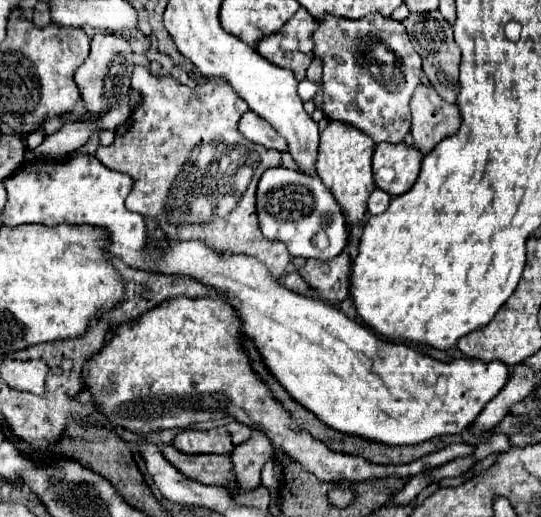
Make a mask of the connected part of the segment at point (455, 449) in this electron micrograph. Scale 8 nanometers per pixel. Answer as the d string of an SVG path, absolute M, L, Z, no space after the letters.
M176 296L160 302L156 308L144 312L144 316L120 324L102 350L84 364L84 386L112 428L120 426L136 434L190 428L198 422L232 414L238 422L250 422L262 430L276 454L288 456L324 482L364 482L388 476L408 478L474 452L470 444L450 444L398 466L380 466L360 456L334 454L326 444L300 430L290 414L272 398L268 386L250 368L248 356L240 348L240 338L240 320L236 320L234 308L222 298Z

